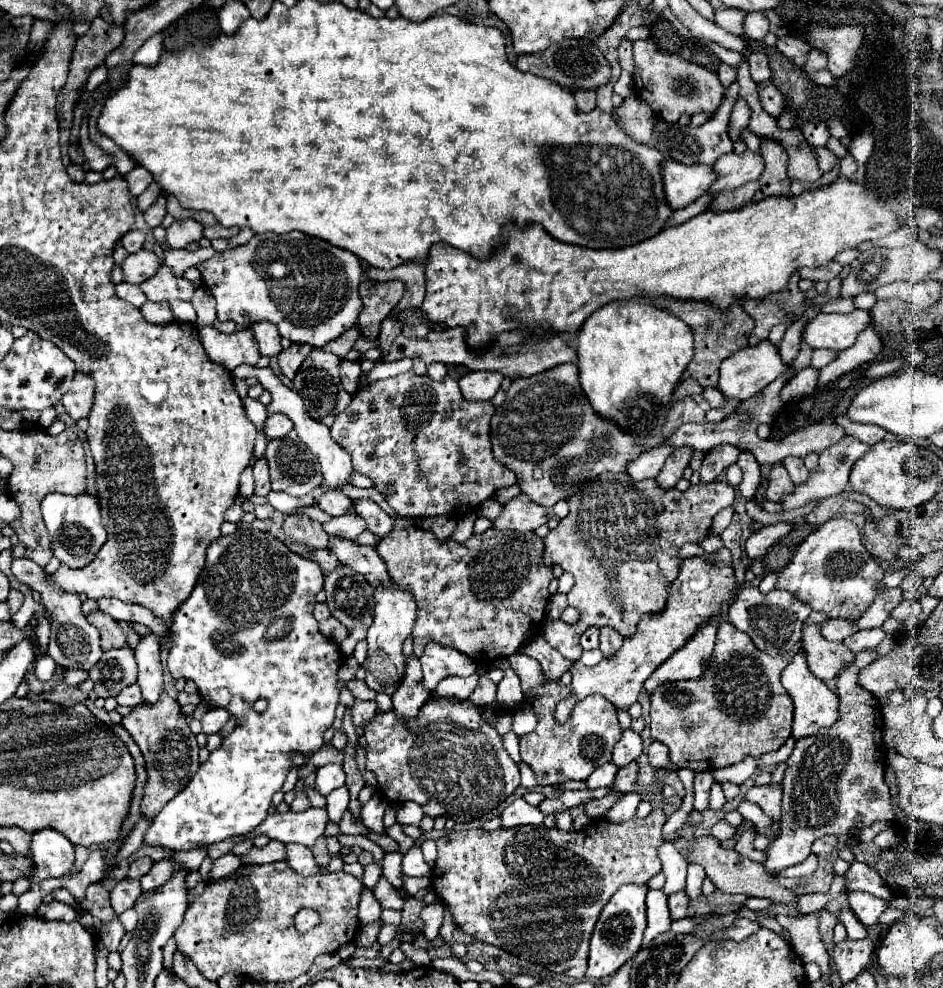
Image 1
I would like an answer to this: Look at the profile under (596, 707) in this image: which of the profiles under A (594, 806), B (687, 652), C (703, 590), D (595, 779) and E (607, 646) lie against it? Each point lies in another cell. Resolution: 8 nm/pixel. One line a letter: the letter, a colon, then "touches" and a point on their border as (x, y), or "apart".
A: apart
B: apart
C: touches (576, 704)
D: touches (598, 767)
E: apart

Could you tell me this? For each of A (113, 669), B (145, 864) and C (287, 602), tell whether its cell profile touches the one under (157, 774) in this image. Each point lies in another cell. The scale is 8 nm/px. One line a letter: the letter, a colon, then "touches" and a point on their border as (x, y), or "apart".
A: apart
B: apart
C: touches (176, 794)

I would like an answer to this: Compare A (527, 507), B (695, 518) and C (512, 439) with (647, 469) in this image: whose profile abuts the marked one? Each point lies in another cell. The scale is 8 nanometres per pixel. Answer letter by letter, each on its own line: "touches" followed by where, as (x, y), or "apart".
A: apart
B: touches (637, 481)
C: touches (632, 459)

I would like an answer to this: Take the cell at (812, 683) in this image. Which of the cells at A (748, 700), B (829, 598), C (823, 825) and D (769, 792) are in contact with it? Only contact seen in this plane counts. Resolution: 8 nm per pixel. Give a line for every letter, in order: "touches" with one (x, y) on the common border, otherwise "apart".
A: touches (788, 692)
B: apart
C: touches (826, 726)
D: apart

